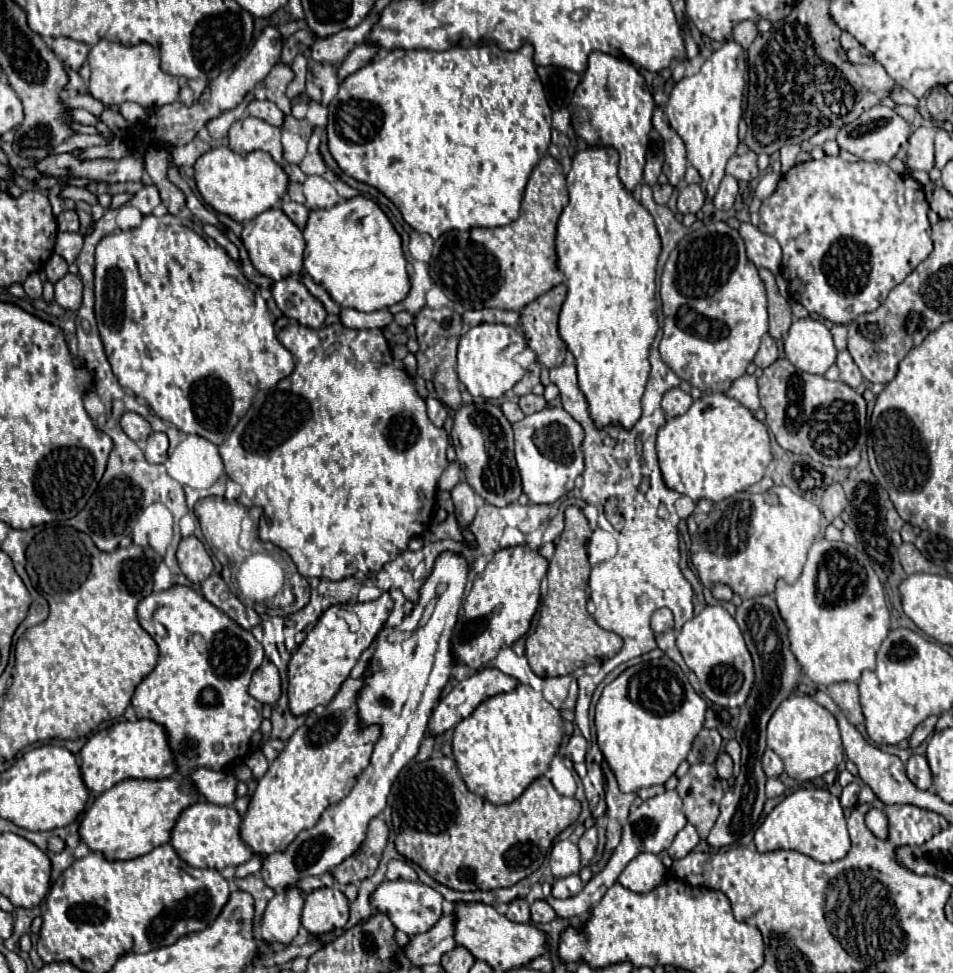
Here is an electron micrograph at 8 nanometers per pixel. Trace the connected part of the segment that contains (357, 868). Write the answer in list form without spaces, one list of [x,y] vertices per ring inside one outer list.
[[[374,817],[368,825],[368,833],[362,847],[334,869],[336,881],[346,885],[350,881],[358,883],[366,877],[372,877],[380,863],[386,841],[388,841],[388,827],[380,817]]]

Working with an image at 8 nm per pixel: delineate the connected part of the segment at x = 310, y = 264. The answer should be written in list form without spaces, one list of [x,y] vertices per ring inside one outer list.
[[[362,195],[342,199],[330,209],[310,211],[304,227],[304,267],[340,307],[378,311],[400,303],[410,291],[402,239],[384,211]]]

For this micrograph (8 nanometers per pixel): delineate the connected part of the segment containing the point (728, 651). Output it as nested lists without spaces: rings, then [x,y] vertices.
[[[708,605],[702,613],[686,621],[678,631],[676,643],[686,665],[696,673],[706,699],[722,709],[742,707],[754,683],[754,665],[734,617],[722,605]]]

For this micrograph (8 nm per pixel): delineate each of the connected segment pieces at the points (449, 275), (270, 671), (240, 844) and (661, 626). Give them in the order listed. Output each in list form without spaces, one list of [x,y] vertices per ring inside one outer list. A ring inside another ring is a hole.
[[[546,155],[528,179],[522,211],[516,221],[494,229],[448,231],[434,243],[434,263],[430,261],[432,281],[450,301],[460,303],[464,309],[496,307],[522,311],[536,297],[566,281],[558,269],[554,247],[556,223],[566,203],[568,189],[562,165]]]
[[[264,661],[256,673],[252,675],[252,683],[250,683],[250,695],[254,699],[258,699],[260,703],[268,703],[274,705],[280,697],[280,677],[278,677],[278,669],[274,663]]]
[[[198,801],[182,811],[176,827],[172,829],[172,847],[192,867],[218,869],[236,867],[252,857],[252,849],[240,837],[240,815],[234,807],[222,807],[208,801]]]
[[[658,609],[652,615],[652,631],[654,633],[662,633],[674,629],[674,619],[672,619],[672,611],[670,609]]]

